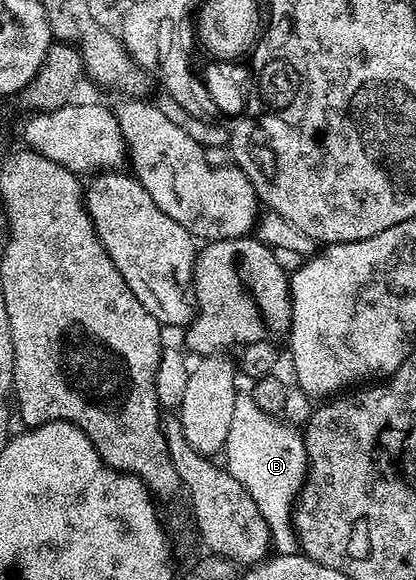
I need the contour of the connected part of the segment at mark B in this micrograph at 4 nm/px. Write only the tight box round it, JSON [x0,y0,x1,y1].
[223,391,309,556]

